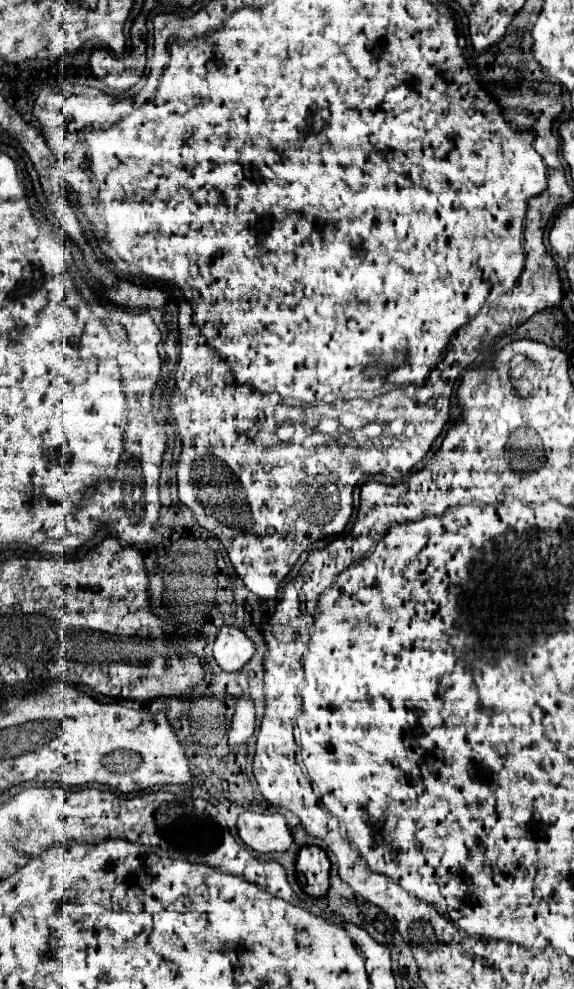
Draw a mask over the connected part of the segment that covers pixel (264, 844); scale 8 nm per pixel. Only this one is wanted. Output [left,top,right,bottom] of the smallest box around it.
[238,811,292,853]

